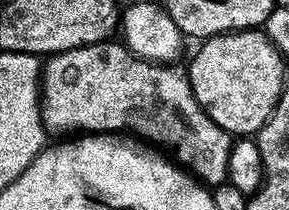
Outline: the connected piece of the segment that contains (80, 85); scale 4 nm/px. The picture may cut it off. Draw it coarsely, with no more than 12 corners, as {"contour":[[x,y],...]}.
{"contour":[[124,43],[43,63],[51,133],[129,134],[207,186],[232,137]]}

